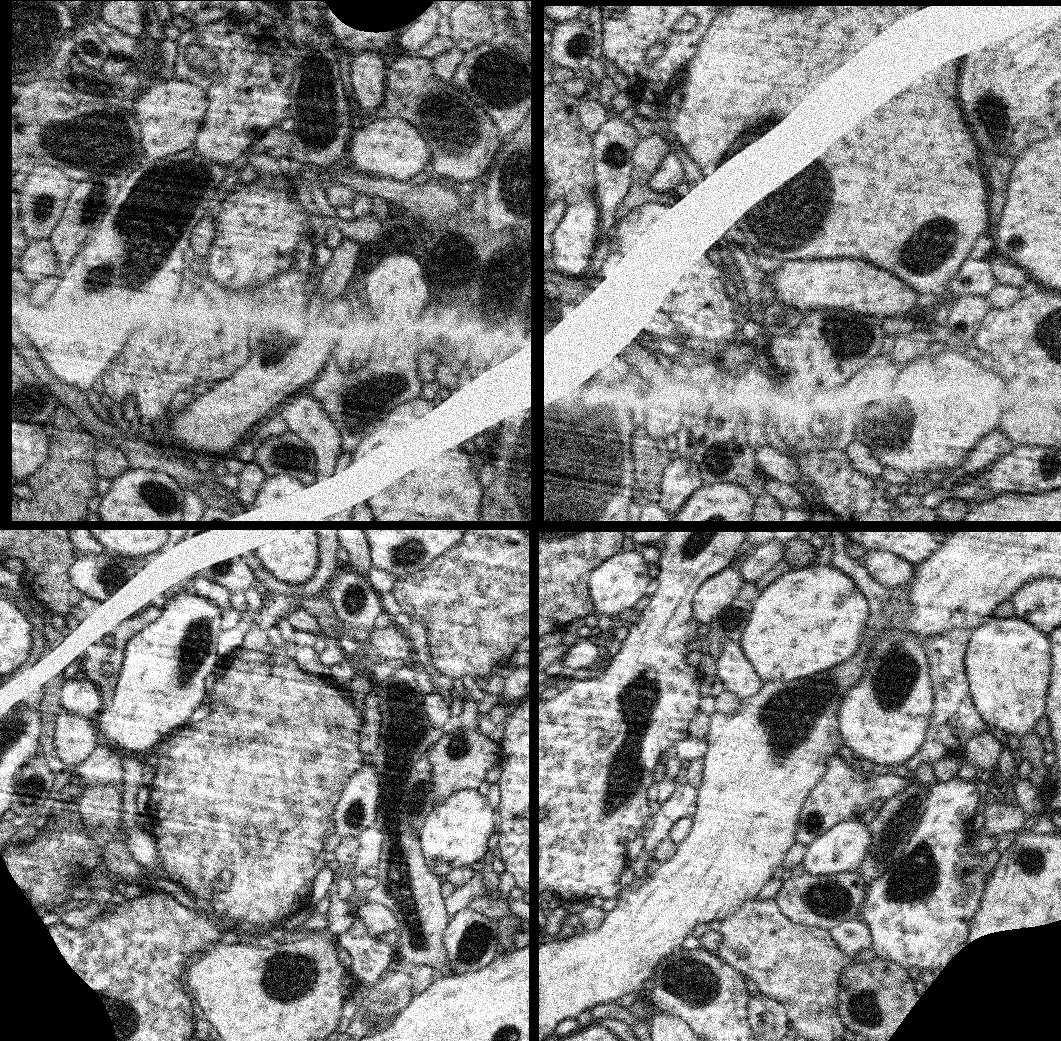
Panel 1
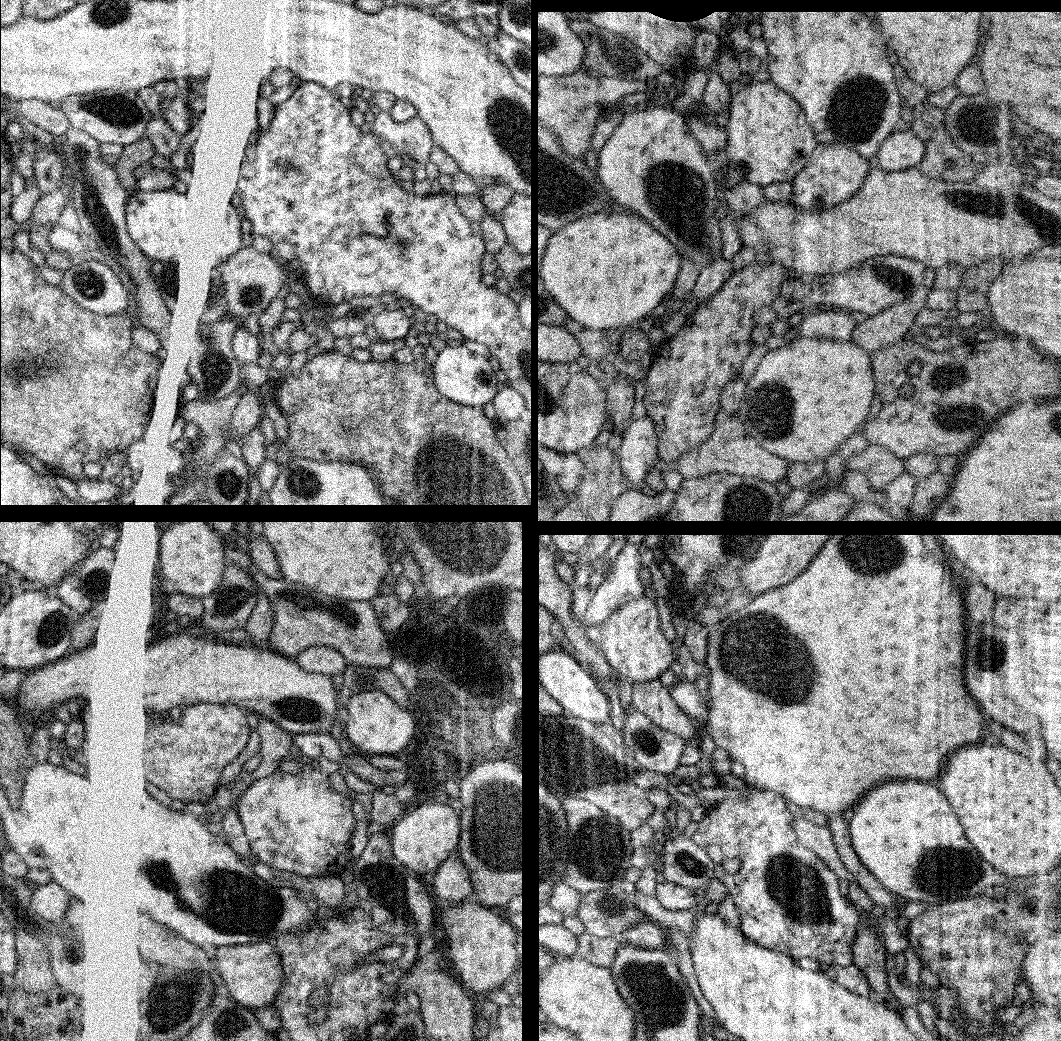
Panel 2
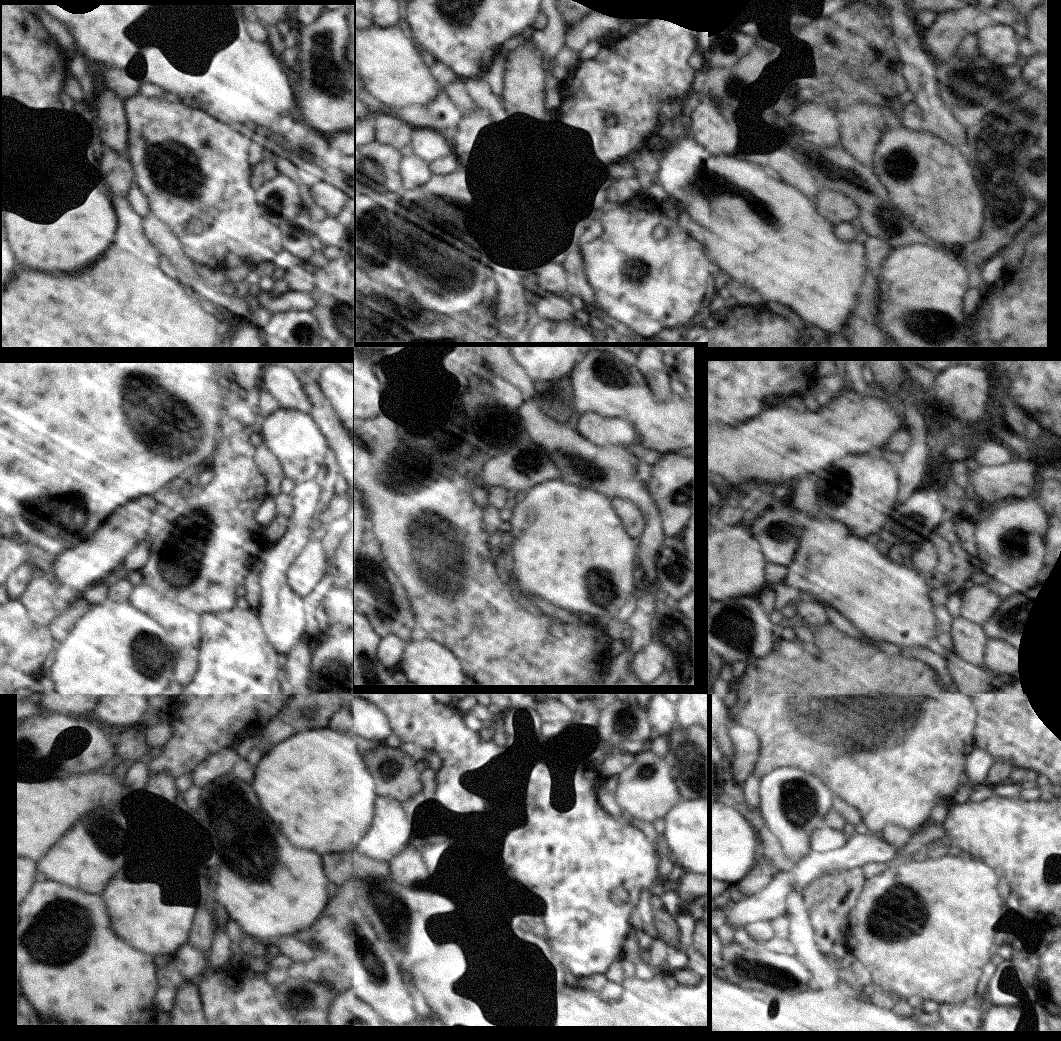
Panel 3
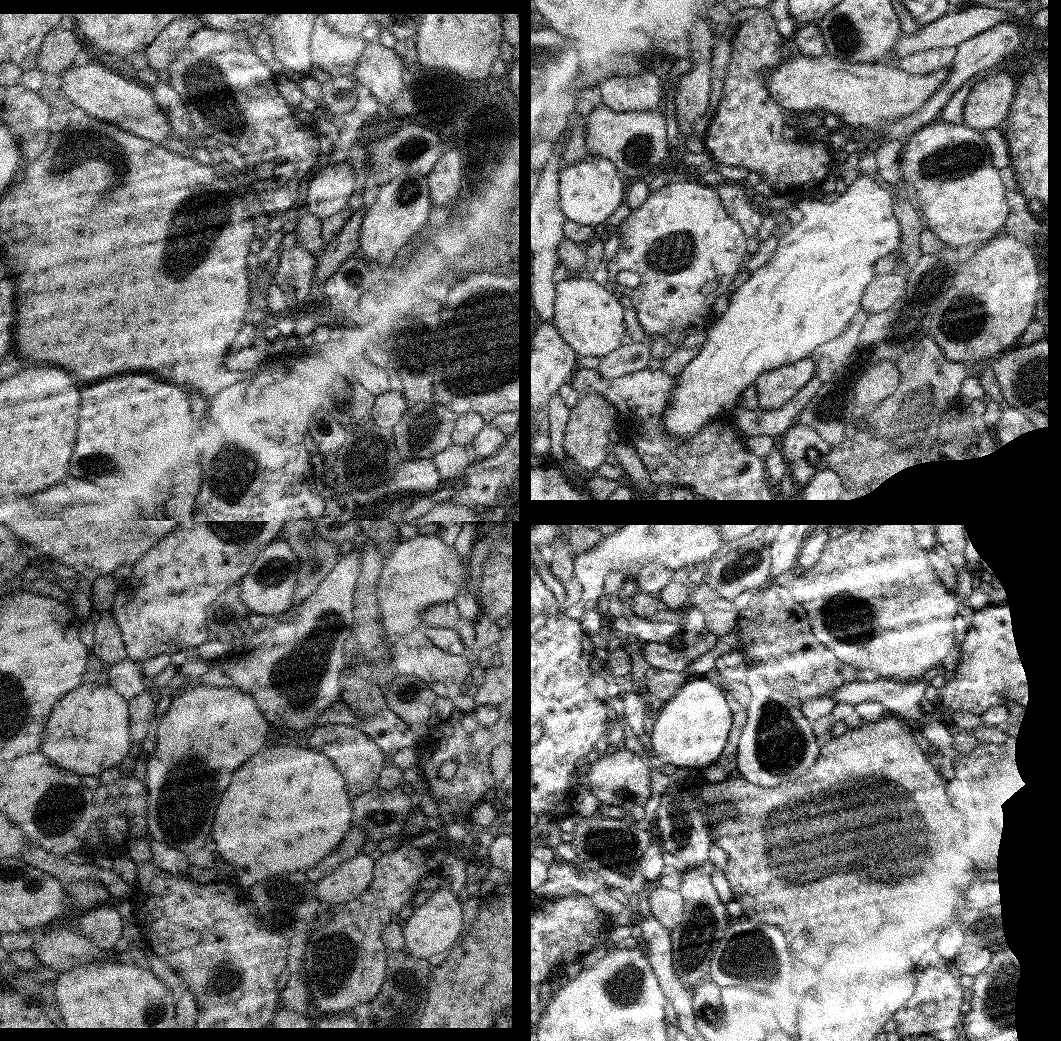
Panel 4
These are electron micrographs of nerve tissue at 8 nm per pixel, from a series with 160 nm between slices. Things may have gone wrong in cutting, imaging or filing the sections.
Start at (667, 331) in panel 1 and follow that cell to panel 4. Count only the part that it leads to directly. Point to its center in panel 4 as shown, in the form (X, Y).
(289, 33)

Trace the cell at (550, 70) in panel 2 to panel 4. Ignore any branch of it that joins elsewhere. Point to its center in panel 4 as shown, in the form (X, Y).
(266, 590)

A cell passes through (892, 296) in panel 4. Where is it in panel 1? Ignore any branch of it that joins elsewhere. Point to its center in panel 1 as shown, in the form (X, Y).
(39, 260)

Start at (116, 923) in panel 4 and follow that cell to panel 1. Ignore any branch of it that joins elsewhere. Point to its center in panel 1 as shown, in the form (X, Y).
(988, 448)

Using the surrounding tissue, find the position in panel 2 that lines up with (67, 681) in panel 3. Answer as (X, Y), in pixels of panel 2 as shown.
(856, 389)

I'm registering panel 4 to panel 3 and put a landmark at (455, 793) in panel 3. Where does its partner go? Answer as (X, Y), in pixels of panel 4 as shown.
(427, 788)

